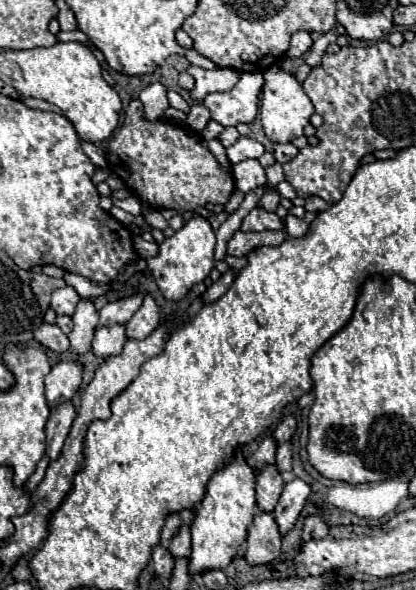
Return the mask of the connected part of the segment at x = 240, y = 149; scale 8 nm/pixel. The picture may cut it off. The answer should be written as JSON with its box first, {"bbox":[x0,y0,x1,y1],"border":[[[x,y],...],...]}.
{"bbox":[227,137,265,165],"border":[[[241,137],[235,145],[231,145],[227,149],[227,159],[235,165],[235,163],[239,163],[243,159],[251,159],[251,157],[259,159],[263,153],[265,153],[265,149],[263,149],[263,145],[259,141],[249,139],[249,137]]]}

